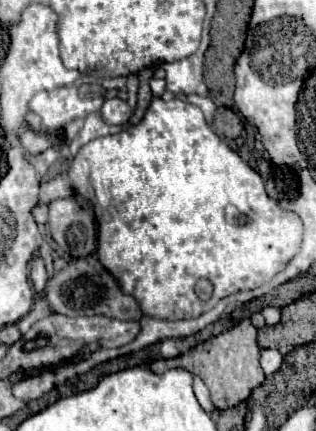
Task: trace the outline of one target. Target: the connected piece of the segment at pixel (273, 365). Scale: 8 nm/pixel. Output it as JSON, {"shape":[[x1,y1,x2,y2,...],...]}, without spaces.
{"shape":[[264,349,262,351,260,365,262,365,266,375,274,375,280,369,280,363,282,363,282,355,276,349]]}

